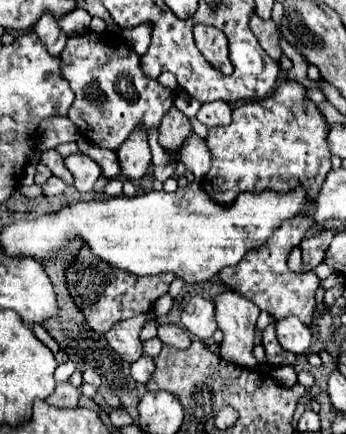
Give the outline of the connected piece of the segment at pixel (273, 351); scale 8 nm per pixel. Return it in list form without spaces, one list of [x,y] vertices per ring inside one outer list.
[[[275,320],[269,322],[269,326],[263,330],[263,346],[267,352],[267,364],[269,366],[285,366],[285,364],[295,364],[295,354],[285,352],[277,340],[277,330],[275,330]]]

